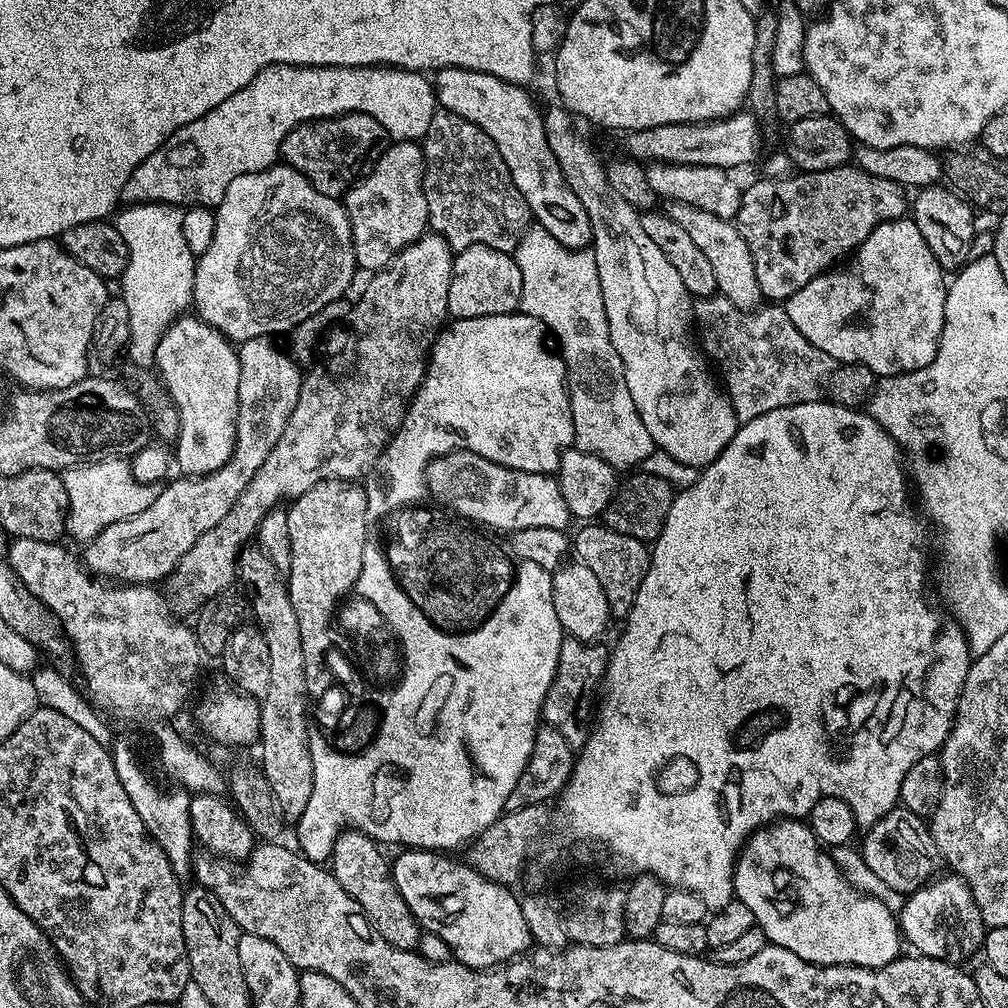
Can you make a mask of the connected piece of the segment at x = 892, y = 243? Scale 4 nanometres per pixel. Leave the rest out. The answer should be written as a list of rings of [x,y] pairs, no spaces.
[[[901,218],[875,228],[843,266],[833,267],[806,282],[798,294],[787,300],[786,311],[790,322],[794,322],[818,350],[826,350],[826,354],[840,364],[870,366],[877,377],[883,378],[922,370],[922,366],[934,362],[944,329],[947,293],[945,269],[940,267],[938,258],[934,258],[926,238],[922,238],[922,230],[918,230],[915,220]]]

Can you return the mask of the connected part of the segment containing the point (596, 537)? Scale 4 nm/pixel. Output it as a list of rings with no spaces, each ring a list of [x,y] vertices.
[[[588,522],[580,526],[576,536],[574,532],[574,556],[598,577],[602,594],[606,594],[609,613],[613,617],[627,617],[628,611],[634,606],[634,598],[638,598],[638,586],[642,586],[642,578],[646,578],[650,563],[649,545],[633,536],[616,532],[603,523]]]

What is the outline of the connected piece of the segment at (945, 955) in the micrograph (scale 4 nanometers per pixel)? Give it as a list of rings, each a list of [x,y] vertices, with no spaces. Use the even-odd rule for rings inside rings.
[[[955,874],[947,875],[944,878],[943,876],[934,878],[911,893],[899,909],[898,923],[905,941],[907,943],[909,941],[919,955],[960,964],[964,962],[962,960],[970,957],[975,951],[977,953],[983,947],[984,936],[988,928],[969,885]]]

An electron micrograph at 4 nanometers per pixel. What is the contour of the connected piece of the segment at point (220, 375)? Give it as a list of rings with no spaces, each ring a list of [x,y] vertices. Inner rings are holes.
[[[195,314],[177,317],[165,330],[157,348],[155,367],[178,409],[179,436],[174,460],[180,472],[204,476],[229,461],[237,436],[239,353],[228,337]]]

